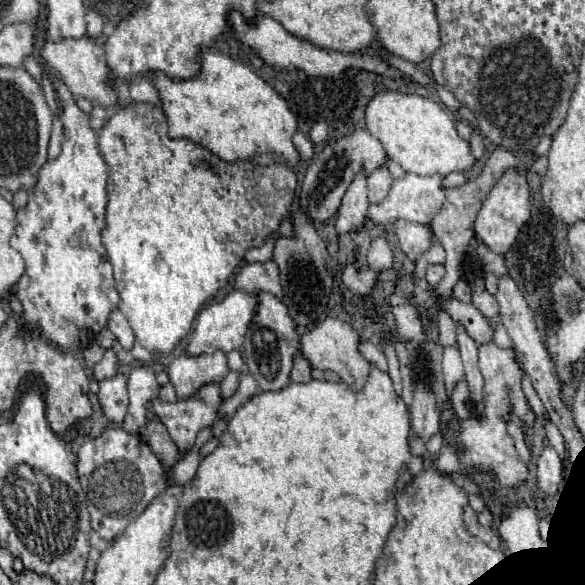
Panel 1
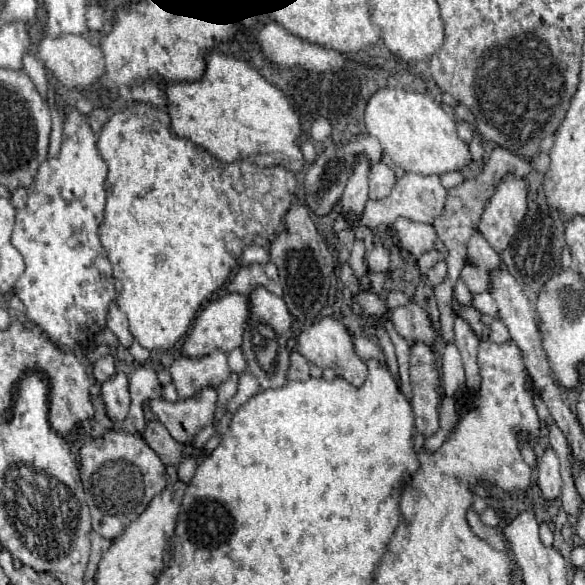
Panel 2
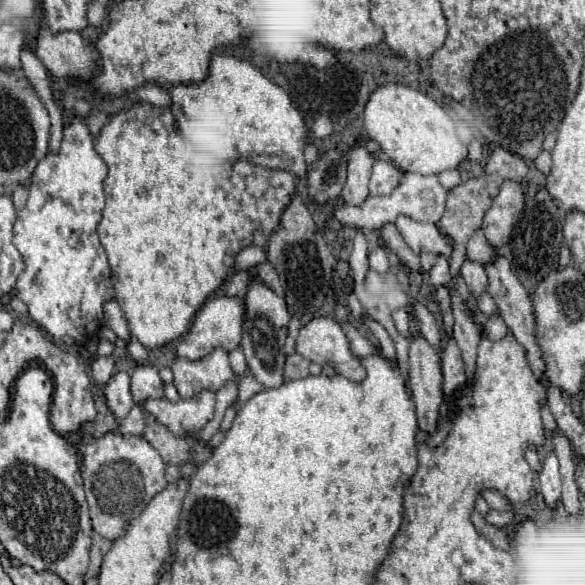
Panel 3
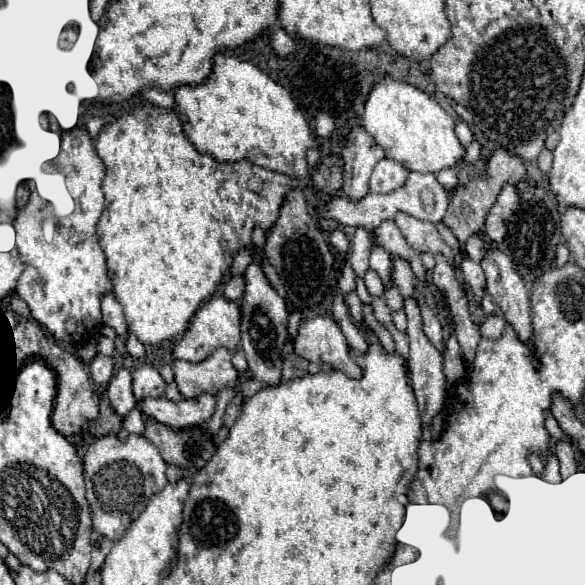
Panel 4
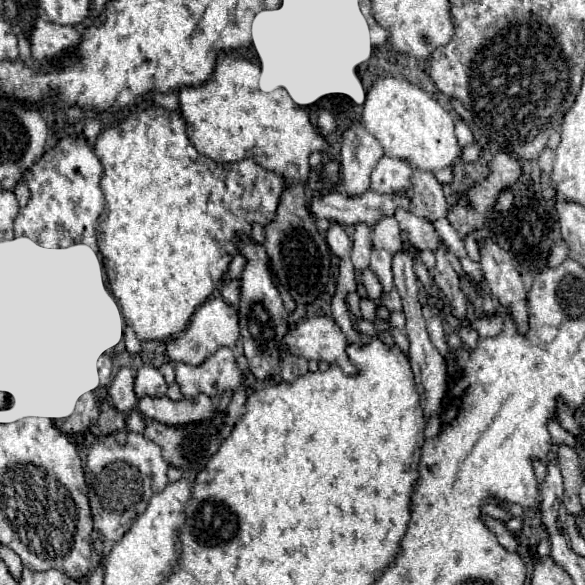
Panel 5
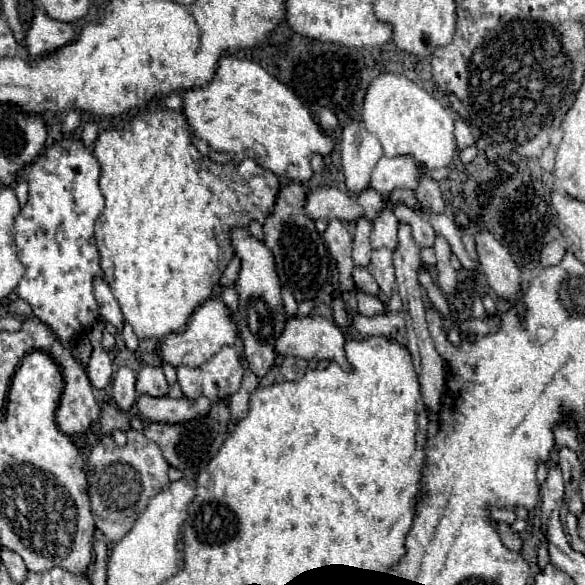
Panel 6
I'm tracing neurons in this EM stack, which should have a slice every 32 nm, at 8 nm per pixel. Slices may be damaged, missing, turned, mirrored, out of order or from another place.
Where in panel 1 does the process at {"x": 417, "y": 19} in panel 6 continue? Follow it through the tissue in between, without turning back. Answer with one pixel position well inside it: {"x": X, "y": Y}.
{"x": 405, "y": 21}

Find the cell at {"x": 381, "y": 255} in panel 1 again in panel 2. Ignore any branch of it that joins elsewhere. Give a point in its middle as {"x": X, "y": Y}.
{"x": 379, "y": 260}

